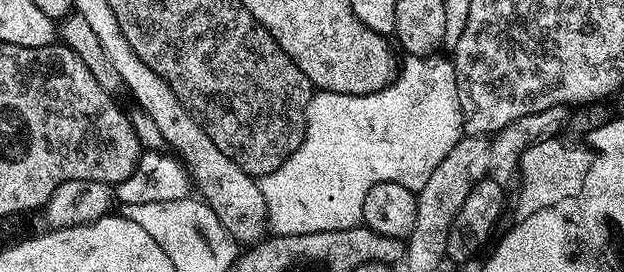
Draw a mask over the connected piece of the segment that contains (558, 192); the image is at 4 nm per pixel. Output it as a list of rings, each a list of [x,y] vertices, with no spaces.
[[[543,138],[524,152],[520,167],[522,191],[518,194],[516,216],[534,216],[532,212],[548,208],[554,202],[576,201],[584,176],[594,159],[594,154],[585,145],[582,146],[565,146],[558,138]]]

